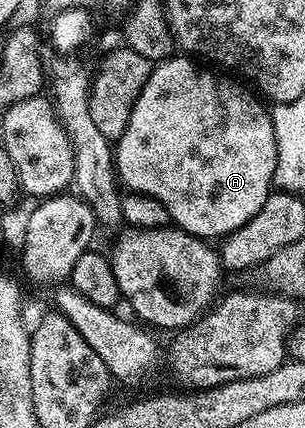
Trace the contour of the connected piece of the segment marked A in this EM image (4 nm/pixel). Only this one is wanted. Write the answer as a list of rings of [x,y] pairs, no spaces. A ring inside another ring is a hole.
[[[174,55],[168,57],[167,60],[158,62],[152,68],[149,79],[145,83],[141,95],[136,99],[133,111],[129,115],[129,123],[125,127],[125,131],[118,137],[117,144],[114,146],[114,162],[118,180],[124,186],[127,184],[126,188],[130,192],[142,193],[145,197],[152,197],[154,201],[160,201],[165,207],[165,211],[169,211],[172,222],[178,228],[184,229],[187,233],[192,233],[194,237],[202,237],[204,239],[216,237],[216,239],[222,239],[228,233],[237,231],[243,225],[247,225],[249,219],[253,219],[253,215],[257,215],[257,211],[263,209],[263,204],[271,196],[275,179],[275,168],[277,167],[277,139],[273,131],[271,113],[269,109],[266,109],[268,106],[254,92],[251,94],[249,90],[242,89],[238,85],[238,83],[240,84],[238,80],[235,80],[236,82],[226,81],[225,78],[218,77],[217,74],[210,73],[207,69],[198,69],[194,63],[196,64],[190,56]]]

